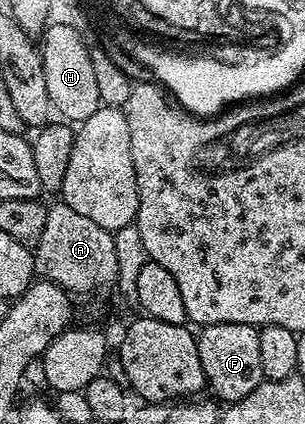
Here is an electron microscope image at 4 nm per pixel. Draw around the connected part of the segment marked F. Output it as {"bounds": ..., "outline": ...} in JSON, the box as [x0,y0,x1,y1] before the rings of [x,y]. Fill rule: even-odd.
{"bounds":[196,323,266,403],"outline":[[[214,323],[203,326],[196,333],[198,360],[202,363],[207,388],[209,390],[212,388],[211,396],[213,398],[219,399],[221,402],[224,400],[224,403],[241,401],[246,399],[246,395],[250,395],[250,391],[254,391],[254,387],[258,387],[265,381],[266,378],[262,371],[262,350],[258,348],[259,334],[260,329],[257,326],[246,323]]]}

